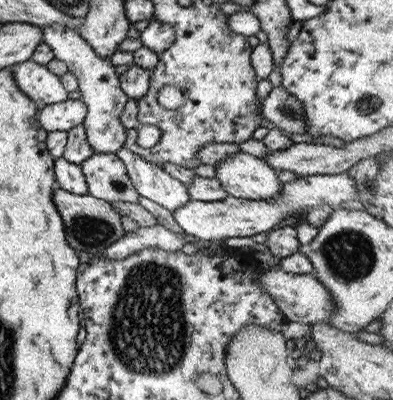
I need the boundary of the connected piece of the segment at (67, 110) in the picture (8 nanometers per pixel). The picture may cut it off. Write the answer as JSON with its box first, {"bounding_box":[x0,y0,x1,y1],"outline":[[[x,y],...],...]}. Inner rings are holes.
{"bounding_box":[37,98,86,131],"outline":[[[66,98],[60,103],[43,104],[37,111],[37,122],[42,129],[68,131],[83,122],[86,106],[79,99]]]}

